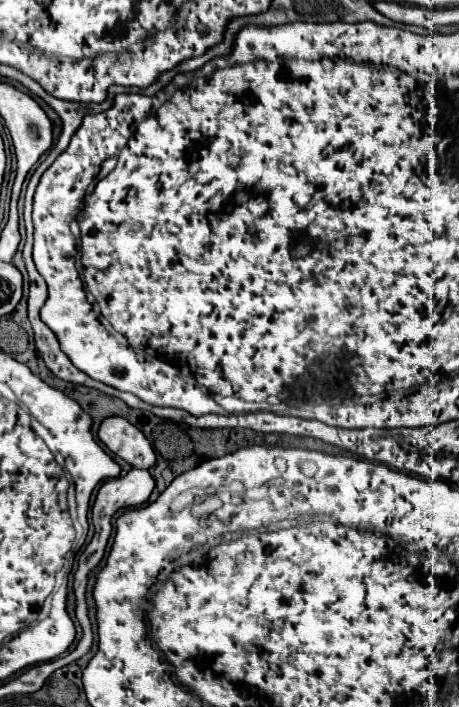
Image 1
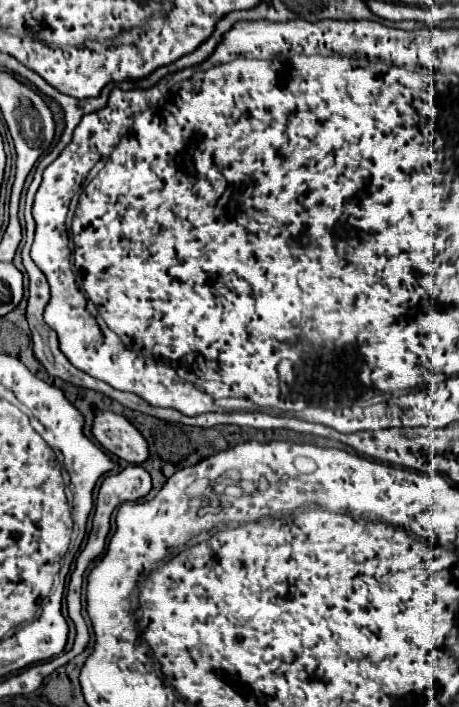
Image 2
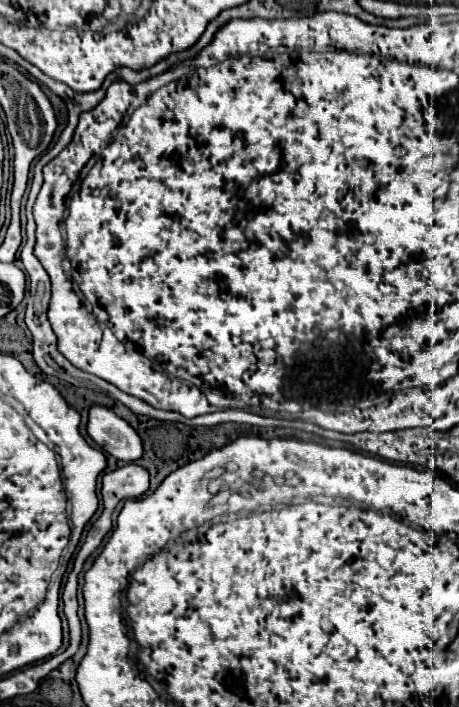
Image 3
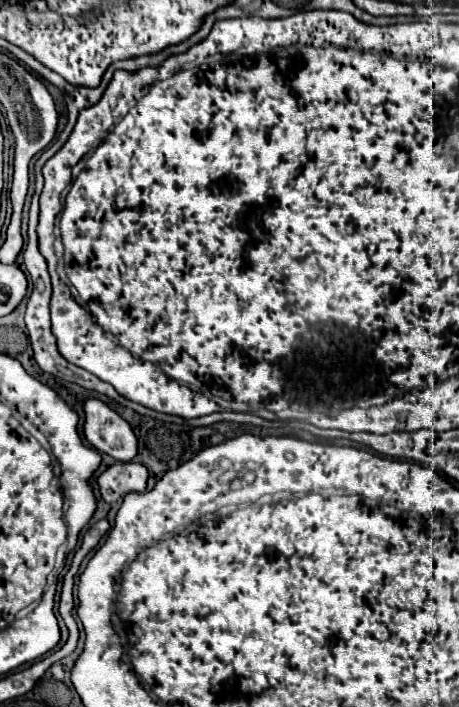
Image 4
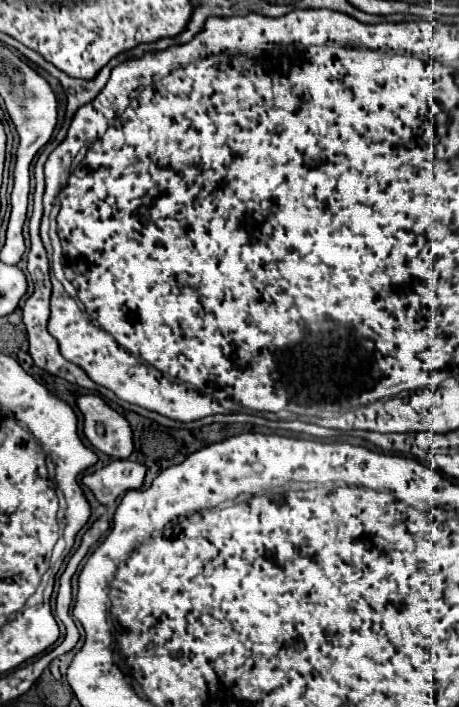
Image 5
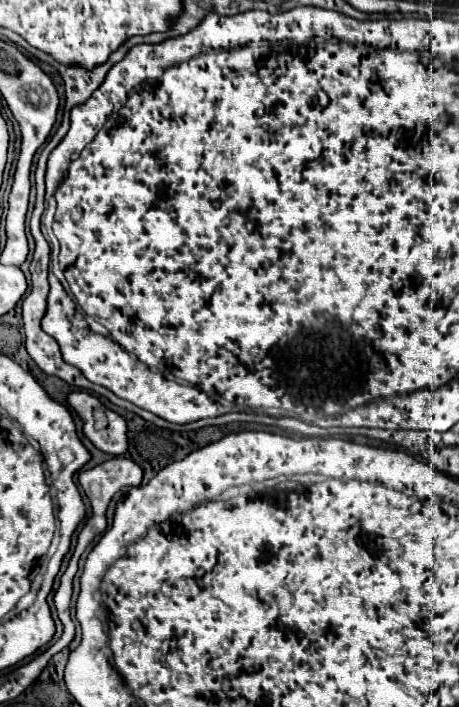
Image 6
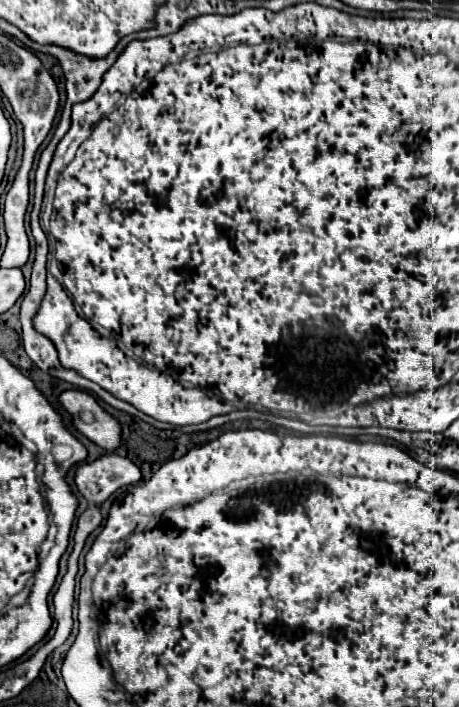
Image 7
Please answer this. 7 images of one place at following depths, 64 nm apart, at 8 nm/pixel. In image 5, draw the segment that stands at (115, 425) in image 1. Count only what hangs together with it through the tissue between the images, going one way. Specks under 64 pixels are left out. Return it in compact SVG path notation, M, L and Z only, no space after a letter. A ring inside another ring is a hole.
M96 394L78 396L76 406L86 418L86 438L94 448L112 458L128 458L132 454L132 430L124 416Z

